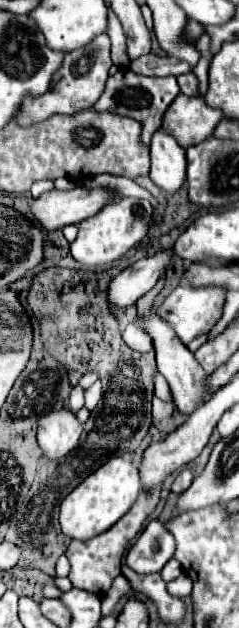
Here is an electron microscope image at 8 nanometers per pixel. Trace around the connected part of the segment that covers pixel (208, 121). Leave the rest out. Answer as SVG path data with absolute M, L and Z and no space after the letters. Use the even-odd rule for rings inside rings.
M177 95L177 99L169 105L165 119L161 121L161 129L169 135L175 135L177 143L187 149L209 139L221 119L223 113L207 107L201 97Z

